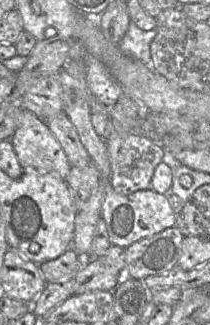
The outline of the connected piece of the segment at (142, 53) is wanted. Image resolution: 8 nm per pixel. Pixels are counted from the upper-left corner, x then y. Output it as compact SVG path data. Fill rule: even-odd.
M130 21L129 27L118 43L122 53L138 59L149 68L152 66L150 44L156 36L156 30L142 30Z

